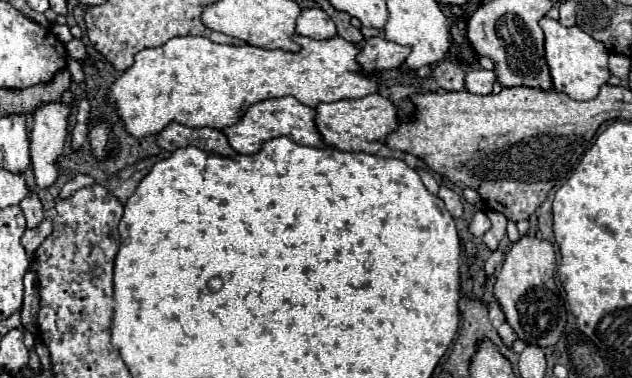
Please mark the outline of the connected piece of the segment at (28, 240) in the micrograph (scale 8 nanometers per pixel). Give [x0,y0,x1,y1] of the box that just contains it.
[22,217,52,255]

